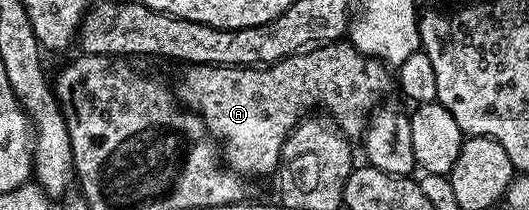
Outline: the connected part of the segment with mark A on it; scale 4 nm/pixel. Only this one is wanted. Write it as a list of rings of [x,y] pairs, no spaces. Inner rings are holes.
[[[348,41],[326,43],[269,67],[189,65],[182,71],[179,95],[184,106],[200,115],[210,136],[219,144],[228,170],[242,177],[272,176],[289,132],[306,112],[320,108],[320,103],[346,136],[364,132],[373,103],[380,104],[389,86],[395,83],[386,64],[359,53]]]

